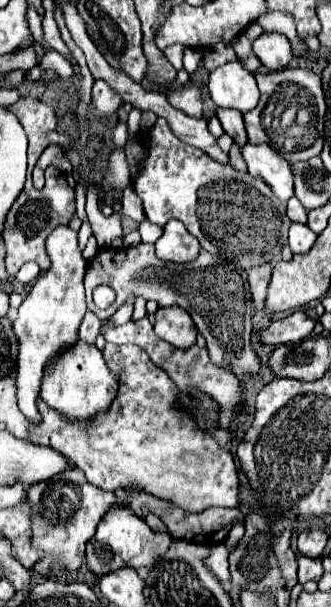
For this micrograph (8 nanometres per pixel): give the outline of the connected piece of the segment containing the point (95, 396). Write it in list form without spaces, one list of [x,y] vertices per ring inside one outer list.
[[[79,341],[71,351],[65,351],[63,357],[57,357],[53,365],[49,365],[45,377],[43,377],[43,385],[41,385],[41,399],[55,411],[63,413],[63,417],[67,421],[93,421],[97,413],[107,411],[111,401],[117,397],[117,375],[109,371],[101,351],[97,347],[91,347],[83,341]]]

